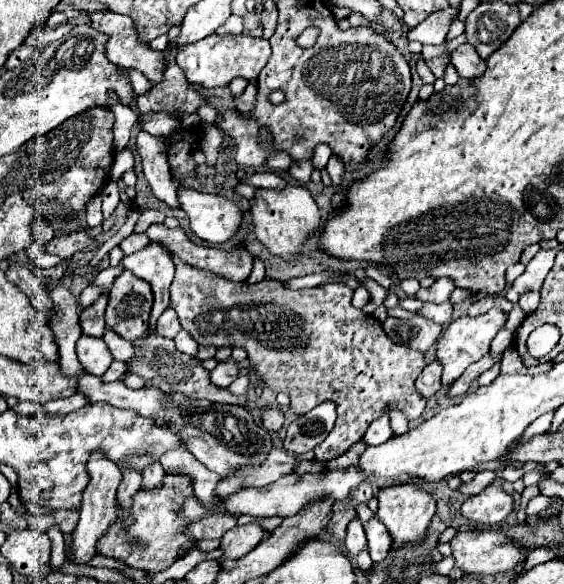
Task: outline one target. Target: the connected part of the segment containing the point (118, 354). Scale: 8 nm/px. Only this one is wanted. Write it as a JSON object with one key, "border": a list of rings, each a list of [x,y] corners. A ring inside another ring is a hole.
{"border":[[[106,330],[104,336],[102,336],[114,356],[114,360],[120,360],[120,362],[128,362],[132,358],[132,352],[134,352],[134,344],[130,340],[124,340],[120,338],[118,334],[114,334],[112,330]]]}

